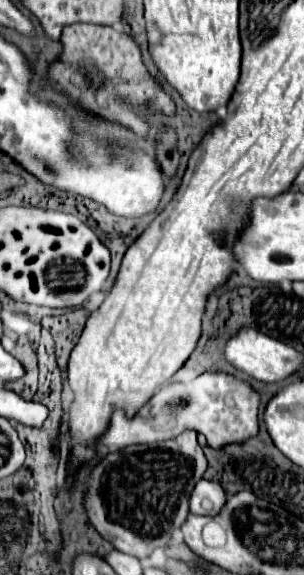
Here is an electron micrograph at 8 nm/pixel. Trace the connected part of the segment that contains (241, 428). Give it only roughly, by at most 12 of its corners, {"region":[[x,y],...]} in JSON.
{"region":[[229,374],[163,386],[111,414],[97,442],[131,446],[195,430],[211,448],[259,430],[259,394]]}

